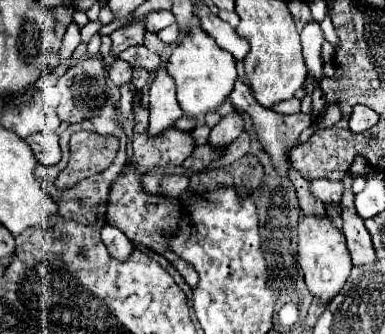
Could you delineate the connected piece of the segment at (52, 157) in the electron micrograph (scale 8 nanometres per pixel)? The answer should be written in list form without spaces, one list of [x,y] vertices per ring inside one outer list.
[[[39,132],[39,134],[31,134],[29,138],[23,138],[33,154],[37,156],[39,162],[51,166],[57,164],[61,160],[61,150],[59,150],[59,136],[53,132]]]

